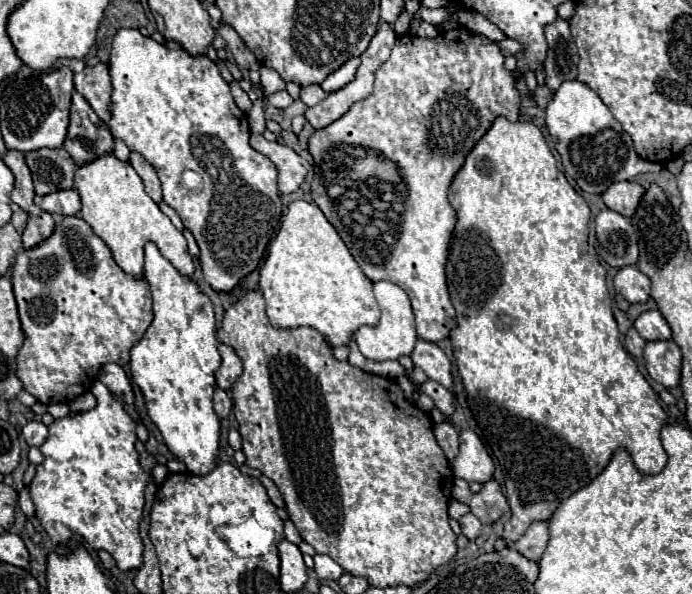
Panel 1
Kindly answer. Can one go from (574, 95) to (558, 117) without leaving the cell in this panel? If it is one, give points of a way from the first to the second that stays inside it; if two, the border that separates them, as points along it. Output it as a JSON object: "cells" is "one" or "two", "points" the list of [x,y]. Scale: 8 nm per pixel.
{"cells":"one","points":[[569,109]]}

